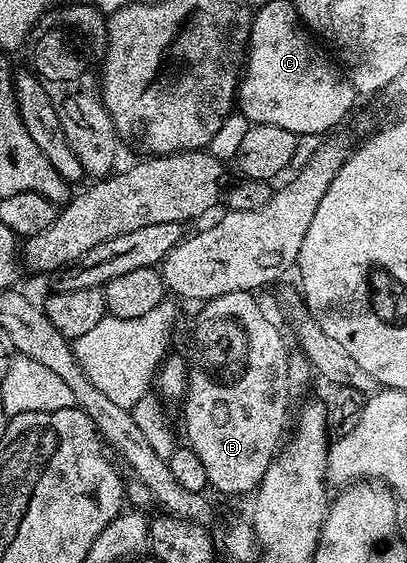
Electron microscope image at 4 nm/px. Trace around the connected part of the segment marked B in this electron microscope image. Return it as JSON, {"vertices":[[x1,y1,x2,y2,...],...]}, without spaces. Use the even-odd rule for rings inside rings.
{"vertices":[[232,291,223,293,214,299,204,300,200,304,201,312,193,319,193,332,189,335,189,355,187,354,187,366,185,369,185,394,183,396,183,417,185,419,185,433,187,445,193,452,198,454,199,461,202,461,203,467,207,471,207,477,210,486,221,493,227,495,239,495,241,493,249,494,254,492,261,483,263,473,266,472,267,465,273,462,279,449,283,434,281,431,287,421,287,409,289,407,289,374,287,365,291,354,290,348,285,348,285,339,281,336,281,331,265,316,263,308,257,304,256,294,247,291]]}

